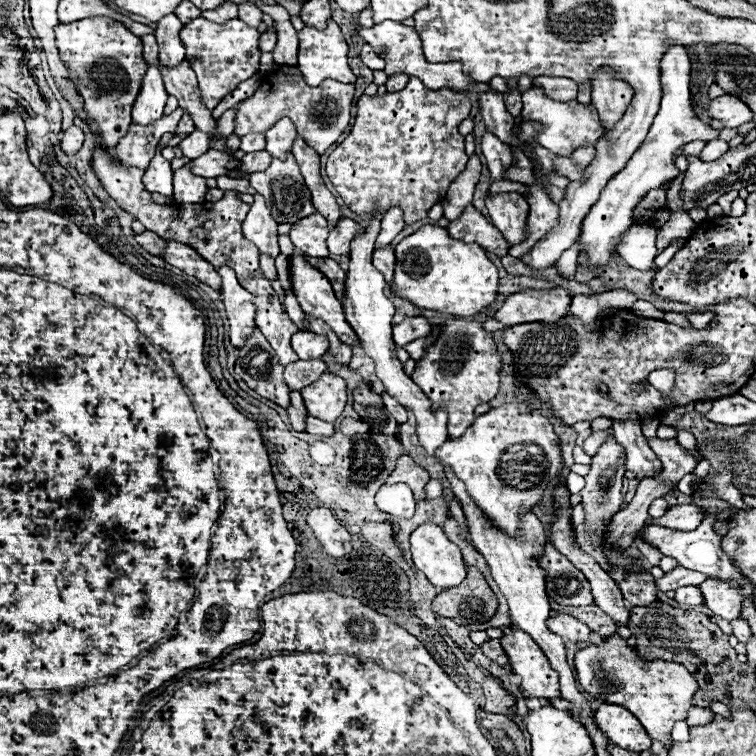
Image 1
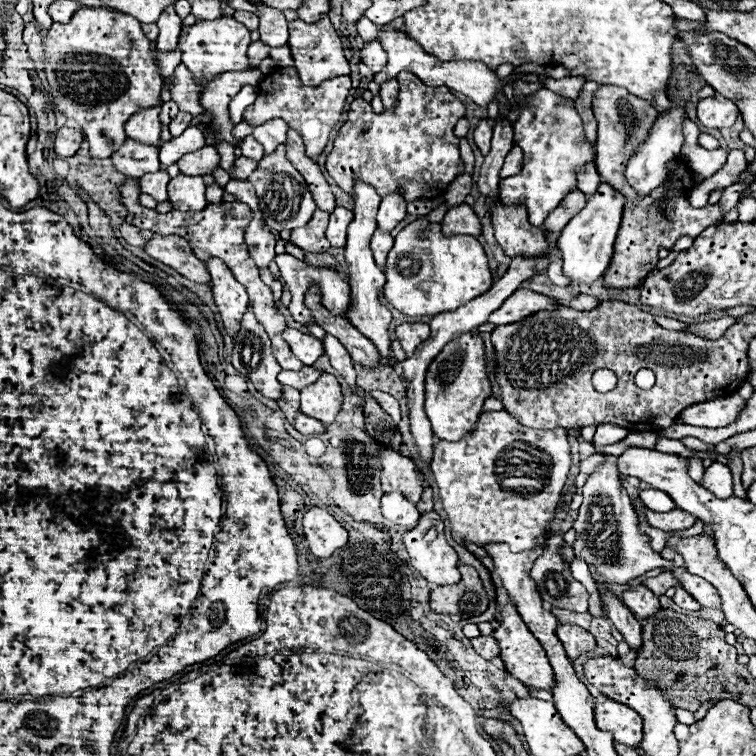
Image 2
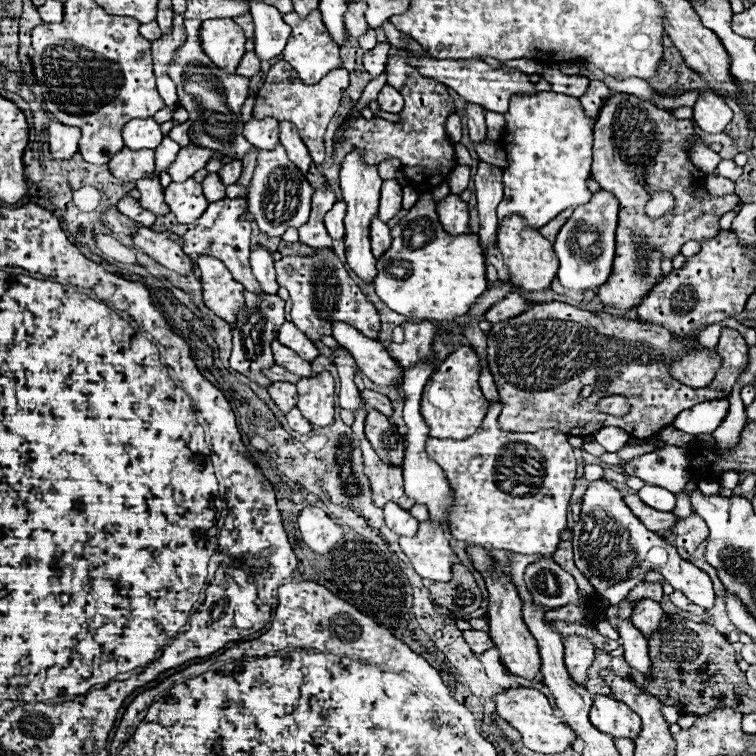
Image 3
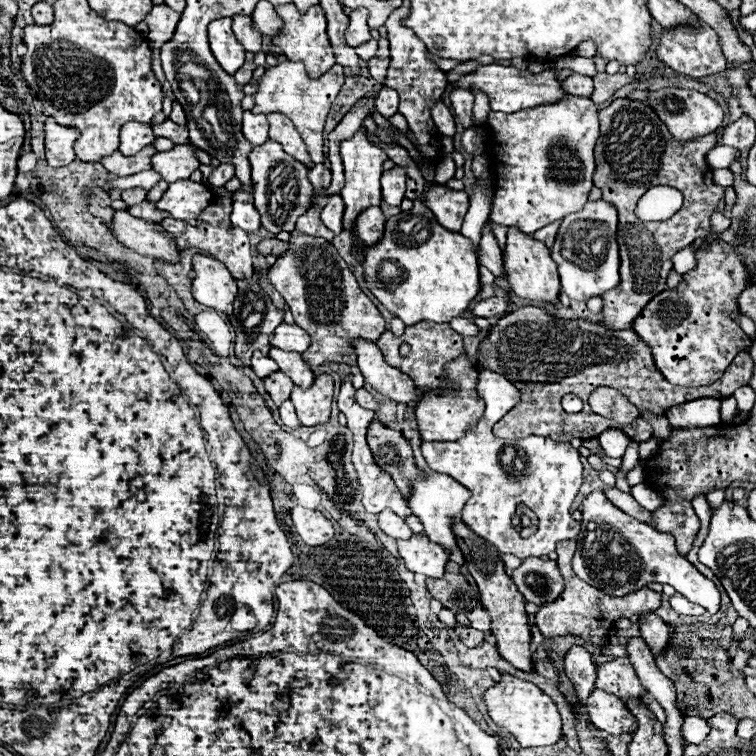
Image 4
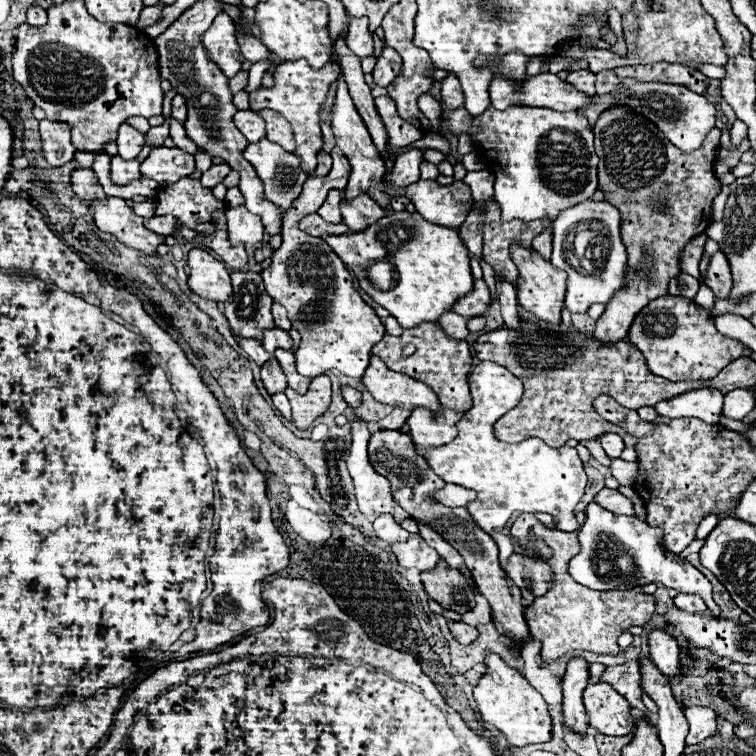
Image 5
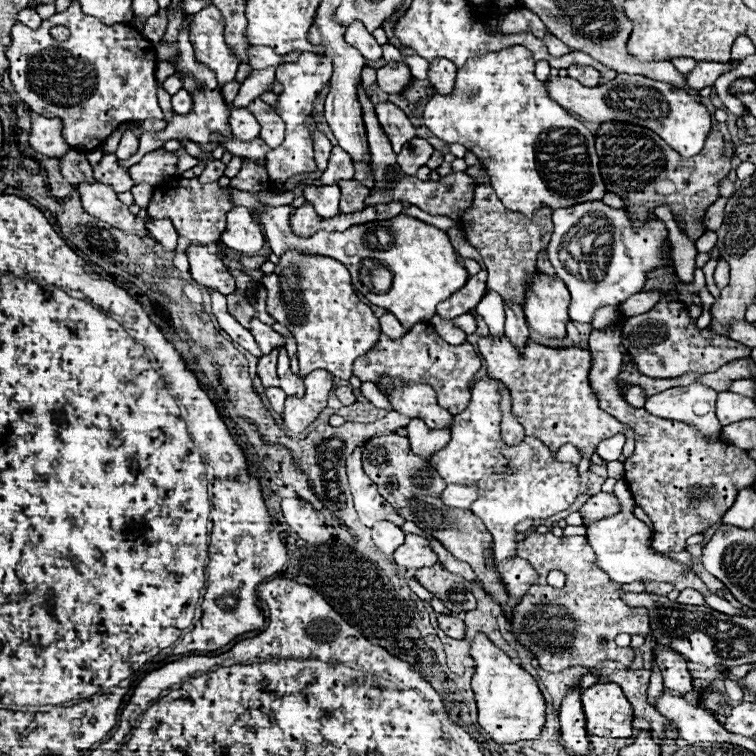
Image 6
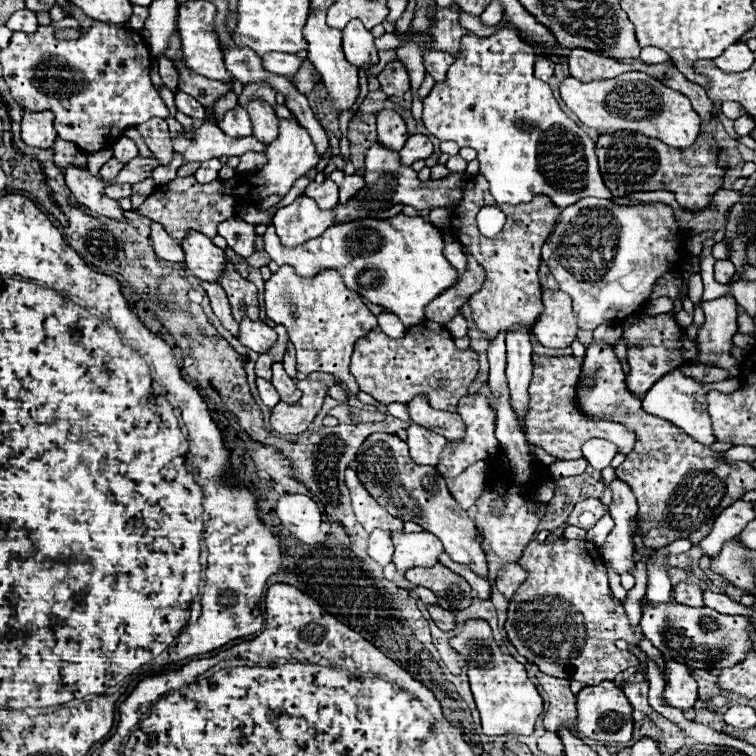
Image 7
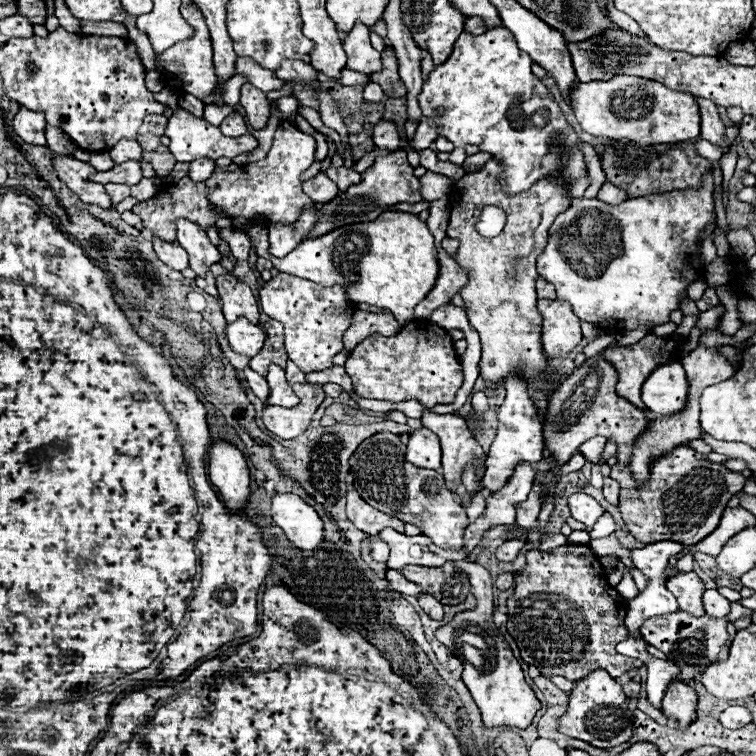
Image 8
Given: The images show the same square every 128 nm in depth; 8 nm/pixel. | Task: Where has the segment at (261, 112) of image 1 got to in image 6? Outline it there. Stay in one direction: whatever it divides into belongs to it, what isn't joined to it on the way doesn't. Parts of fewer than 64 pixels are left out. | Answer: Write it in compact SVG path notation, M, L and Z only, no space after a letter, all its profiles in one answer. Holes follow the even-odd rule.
M302 52L296 62L280 64L276 68L276 80L282 84L282 94L278 94L274 110L286 122L286 138L278 148L270 150L266 156L266 160L268 160L266 170L268 170L270 180L286 182L292 176L318 170L316 162L314 162L312 134L310 134L310 128L306 126L306 118L312 114L312 104L314 104L318 92L330 82L330 76L332 76L332 62L326 56L316 56L312 52Z

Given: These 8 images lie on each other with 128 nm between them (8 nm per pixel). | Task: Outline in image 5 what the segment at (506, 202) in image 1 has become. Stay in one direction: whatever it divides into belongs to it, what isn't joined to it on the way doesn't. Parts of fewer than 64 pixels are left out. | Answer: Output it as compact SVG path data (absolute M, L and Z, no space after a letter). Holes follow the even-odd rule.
M512 244L510 256L518 266L518 304L532 312L538 320L560 324L560 310L566 294L566 272L544 260L534 248L524 248L522 244Z

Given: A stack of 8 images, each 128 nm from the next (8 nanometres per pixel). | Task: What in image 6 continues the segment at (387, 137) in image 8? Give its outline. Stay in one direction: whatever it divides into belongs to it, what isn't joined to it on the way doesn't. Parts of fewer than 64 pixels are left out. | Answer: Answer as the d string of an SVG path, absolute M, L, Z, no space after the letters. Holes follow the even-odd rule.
M392 102L376 104L376 114L378 114L378 120L380 120L386 136L390 138L390 144L396 154L402 150L402 146L406 142L416 138L416 128L408 120L408 116Z

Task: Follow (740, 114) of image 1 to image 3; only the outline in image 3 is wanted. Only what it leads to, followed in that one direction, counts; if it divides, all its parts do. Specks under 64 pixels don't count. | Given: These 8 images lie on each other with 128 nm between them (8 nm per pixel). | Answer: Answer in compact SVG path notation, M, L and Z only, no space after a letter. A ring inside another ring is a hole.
M712 90L702 92L692 110L694 110L696 126L700 126L702 130L712 132L712 134L722 132L732 120L732 110L724 102L724 98L720 98Z

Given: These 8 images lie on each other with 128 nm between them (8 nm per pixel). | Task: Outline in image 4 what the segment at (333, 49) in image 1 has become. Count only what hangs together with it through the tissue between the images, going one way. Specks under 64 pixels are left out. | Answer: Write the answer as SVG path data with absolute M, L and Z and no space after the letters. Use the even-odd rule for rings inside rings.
M286 4L286 6L278 6L276 12L284 20L284 28L280 30L280 36L274 40L278 50L290 62L304 62L306 74L314 80L320 78L324 72L328 72L336 64L336 58L334 58L334 50L330 46L330 40L326 36L326 18L324 18L322 8L312 6L306 14L300 14L294 4Z

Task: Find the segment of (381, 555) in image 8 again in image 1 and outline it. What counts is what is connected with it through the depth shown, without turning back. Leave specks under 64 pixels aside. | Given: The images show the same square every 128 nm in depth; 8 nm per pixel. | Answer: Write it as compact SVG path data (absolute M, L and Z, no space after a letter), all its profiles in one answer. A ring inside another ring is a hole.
M384 484L376 494L376 506L392 516L408 518L414 514L414 496L406 484Z

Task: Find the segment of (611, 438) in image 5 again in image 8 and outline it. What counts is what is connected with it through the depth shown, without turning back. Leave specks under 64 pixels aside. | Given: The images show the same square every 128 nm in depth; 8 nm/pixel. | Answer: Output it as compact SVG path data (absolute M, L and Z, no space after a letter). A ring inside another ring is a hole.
M594 436L594 438L586 440L586 442L582 444L582 448L578 448L578 452L580 452L588 462L592 462L592 464L596 464L596 466L602 466L604 462L602 462L600 458L602 458L602 452L604 452L604 444L606 444L606 438Z

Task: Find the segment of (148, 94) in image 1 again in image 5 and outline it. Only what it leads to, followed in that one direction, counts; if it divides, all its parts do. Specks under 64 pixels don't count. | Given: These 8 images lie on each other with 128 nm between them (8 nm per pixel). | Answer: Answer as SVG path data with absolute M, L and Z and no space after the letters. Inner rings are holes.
M122 124L120 134L118 134L118 140L116 140L116 144L118 144L118 154L120 154L124 160L136 158L136 156L140 154L140 150L142 150L144 142L146 142L144 138L146 138L146 134L142 134L140 130L132 128L130 124Z

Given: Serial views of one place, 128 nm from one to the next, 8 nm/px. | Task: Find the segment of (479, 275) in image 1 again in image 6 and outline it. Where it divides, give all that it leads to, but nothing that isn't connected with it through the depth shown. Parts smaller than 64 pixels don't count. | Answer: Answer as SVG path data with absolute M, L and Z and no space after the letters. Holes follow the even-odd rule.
M188 18L184 20L184 26L182 26L180 34L178 34L178 40L174 42L174 46L176 46L176 50L178 50L178 56L176 56L176 60L172 62L172 66L176 68L176 74L178 74L178 76L180 76L180 74L184 74L184 76L192 76L192 78L198 82L198 88L192 92L194 108L192 108L192 112L186 114L186 116L178 116L178 114L174 113L172 122L166 126L166 130L162 130L162 134L148 134L148 132L144 132L144 134L140 136L140 148L138 148L138 152L136 152L134 156L130 156L130 160L120 162L121 166L130 168L132 164L138 164L146 152L152 152L152 150L160 148L166 140L184 138L184 140L192 140L192 142L200 144L200 146L206 148L208 152L214 152L220 144L210 142L210 134L224 134L224 136L232 134L232 130L230 130L230 126L228 126L230 108L228 108L226 102L224 102L222 86L218 84L214 72L212 72L210 68L202 66L202 64L196 60L196 56L194 56L194 48L192 48L192 44L190 44L190 22L188 22ZM244 160L240 174L230 180L230 186L248 190L252 194L258 194L258 192L262 192L262 190L268 188L268 172L266 172L266 168ZM258 206L252 210L260 224L264 226L264 234L270 242L270 248L276 256L280 256L286 250L302 250L306 254L320 254L330 256L338 262L342 262L350 274L352 284L376 306L386 308L390 314L394 314L400 324L410 330L418 322L428 322L436 316L436 306L444 300L448 300L454 292L462 288L468 280L468 272L462 266L462 256L454 250L448 234L444 230L438 230L436 226L430 226L418 218L398 214L390 220L382 222L370 222L370 224L358 224L354 228L348 228L346 232L316 232L310 238L298 238L292 234L288 226L288 206ZM362 260L376 260L392 272L392 286L386 294L374 294L366 290L360 282L360 266Z

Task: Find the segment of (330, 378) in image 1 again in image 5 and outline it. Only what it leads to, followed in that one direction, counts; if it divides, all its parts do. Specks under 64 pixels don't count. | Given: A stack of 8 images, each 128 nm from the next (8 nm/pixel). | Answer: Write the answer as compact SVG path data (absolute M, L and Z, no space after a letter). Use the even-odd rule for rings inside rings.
M316 376L310 382L310 388L306 394L298 394L292 388L286 390L286 396L292 404L292 418L294 424L300 430L306 430L316 418L320 418L328 404L330 404L330 378L328 376Z

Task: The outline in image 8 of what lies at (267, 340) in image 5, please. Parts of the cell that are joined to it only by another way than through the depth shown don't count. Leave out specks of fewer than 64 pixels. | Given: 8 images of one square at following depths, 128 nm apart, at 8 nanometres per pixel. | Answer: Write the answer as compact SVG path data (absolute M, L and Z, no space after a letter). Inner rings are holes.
M238 318L236 322L226 326L226 338L234 352L256 356L266 340L266 330L260 324L252 324L246 318Z

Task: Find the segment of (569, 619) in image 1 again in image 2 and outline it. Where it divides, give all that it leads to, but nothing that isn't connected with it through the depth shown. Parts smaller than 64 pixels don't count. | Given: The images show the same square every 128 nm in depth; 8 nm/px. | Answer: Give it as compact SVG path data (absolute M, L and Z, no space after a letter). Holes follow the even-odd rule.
M558 624L556 636L564 644L570 660L578 658L582 652L588 652L588 650L596 648L594 636L588 630L576 626L576 624Z

